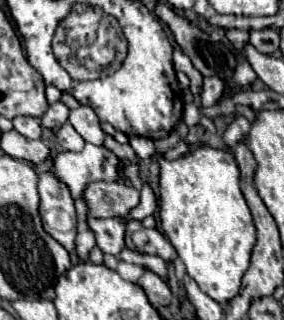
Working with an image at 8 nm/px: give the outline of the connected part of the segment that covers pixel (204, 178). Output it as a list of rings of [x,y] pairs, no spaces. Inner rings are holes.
[[[195,148],[177,160],[161,160],[159,218],[187,274],[219,304],[235,298],[257,240],[249,206],[239,190],[239,168],[225,148]]]

